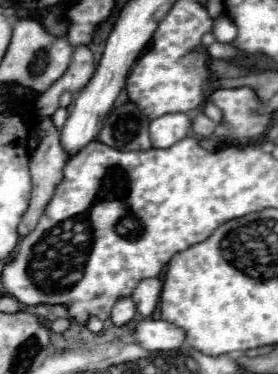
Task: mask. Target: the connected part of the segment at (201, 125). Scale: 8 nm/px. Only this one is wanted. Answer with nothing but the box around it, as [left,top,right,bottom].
[193,112,215,138]

